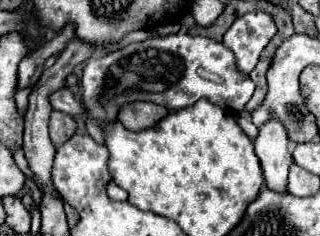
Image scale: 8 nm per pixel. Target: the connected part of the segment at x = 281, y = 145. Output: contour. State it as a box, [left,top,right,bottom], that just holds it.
[255,120,293,192]

